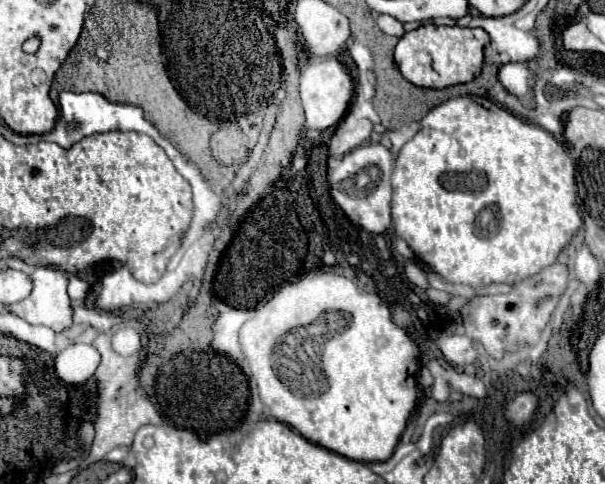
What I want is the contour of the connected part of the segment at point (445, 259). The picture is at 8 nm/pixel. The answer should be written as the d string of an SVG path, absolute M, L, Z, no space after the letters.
M456 97L440 103L430 109L430 113L420 121L418 133L400 149L394 171L392 171L392 219L396 233L408 243L415 257L426 263L434 273L444 277L450 283L462 283L470 287L490 285L490 283L518 283L530 275L536 275L540 269L556 263L558 253L568 245L574 233L582 227L582 217L578 211L578 195L575 181L575 164L566 153L564 146L556 141L548 131L524 123L514 113L502 109L486 97Z

